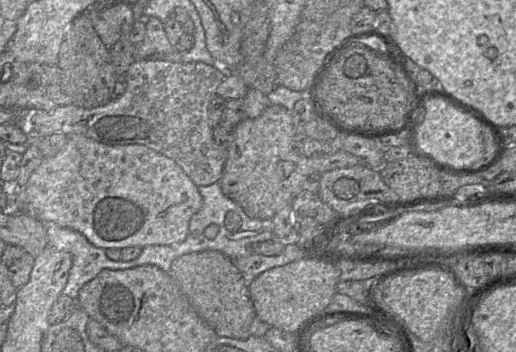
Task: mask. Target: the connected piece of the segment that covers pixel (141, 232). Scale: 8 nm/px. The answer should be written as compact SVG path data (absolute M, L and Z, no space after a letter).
M70 134L65 147L52 157L45 157L41 164L30 176L28 182L17 192L16 202L19 204L19 213L28 213L43 223L54 223L60 227L69 228L83 234L94 246L110 249L124 249L135 246L144 248L153 245L171 245L181 243L189 235L191 217L202 207L203 199L198 186L187 176L183 169L171 158L148 148L145 145L107 145L82 134Z

